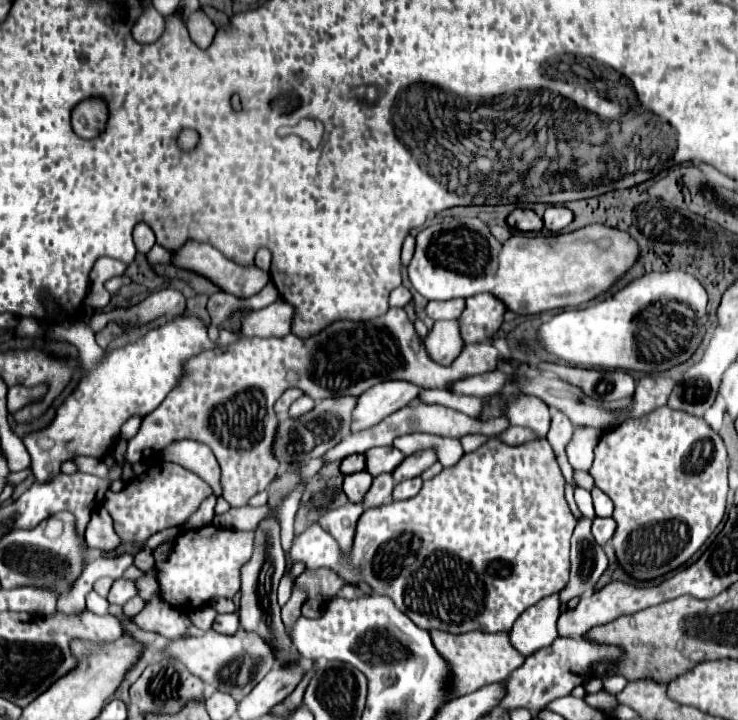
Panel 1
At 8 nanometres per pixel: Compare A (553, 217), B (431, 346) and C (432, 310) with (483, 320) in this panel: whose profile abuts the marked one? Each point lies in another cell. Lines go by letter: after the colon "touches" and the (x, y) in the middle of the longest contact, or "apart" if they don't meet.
A: apart
B: touches (460, 332)
C: touches (462, 310)

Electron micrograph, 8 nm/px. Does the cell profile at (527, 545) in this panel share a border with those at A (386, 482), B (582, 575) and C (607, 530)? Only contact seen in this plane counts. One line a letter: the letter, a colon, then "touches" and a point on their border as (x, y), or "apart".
A: touches (378, 506)
B: touches (569, 559)
C: apart

